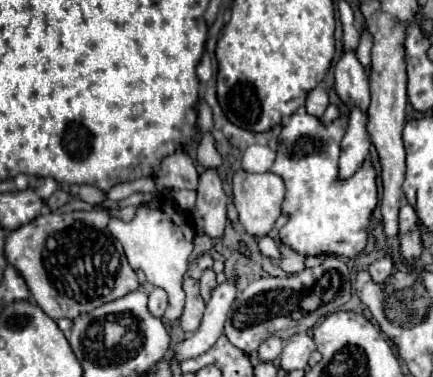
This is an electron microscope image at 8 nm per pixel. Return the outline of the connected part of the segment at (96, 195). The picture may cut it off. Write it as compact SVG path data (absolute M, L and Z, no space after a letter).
M82 186L80 192L78 192L78 196L84 202L92 202L92 204L101 203L106 199L106 194L98 188L94 188L94 186Z

